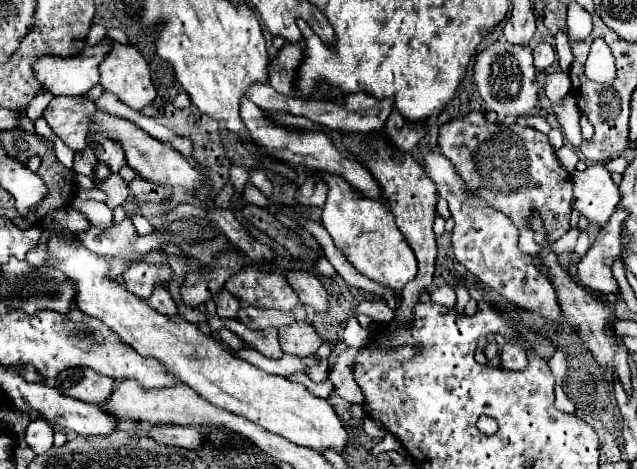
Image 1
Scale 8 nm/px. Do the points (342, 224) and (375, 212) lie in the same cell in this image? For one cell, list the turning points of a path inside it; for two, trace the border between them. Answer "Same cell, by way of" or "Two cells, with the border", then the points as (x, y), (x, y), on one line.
Same cell, by way of (358, 218)

